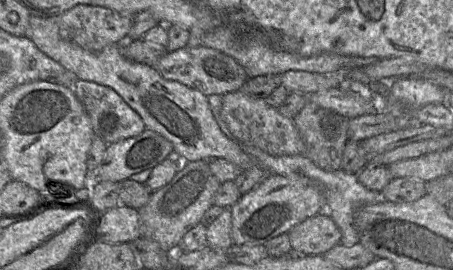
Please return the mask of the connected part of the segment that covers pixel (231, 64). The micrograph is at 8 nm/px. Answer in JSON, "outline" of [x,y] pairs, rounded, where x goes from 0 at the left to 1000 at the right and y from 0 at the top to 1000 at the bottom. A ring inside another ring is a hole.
{"outline":[[[442,167],[408,170],[386,189],[369,189],[342,248],[369,296],[393,300],[455,356],[494,352],[525,337],[550,293],[541,256],[510,207],[481,185]]]}

